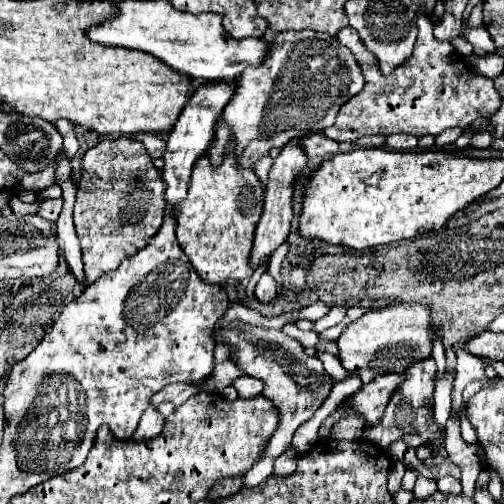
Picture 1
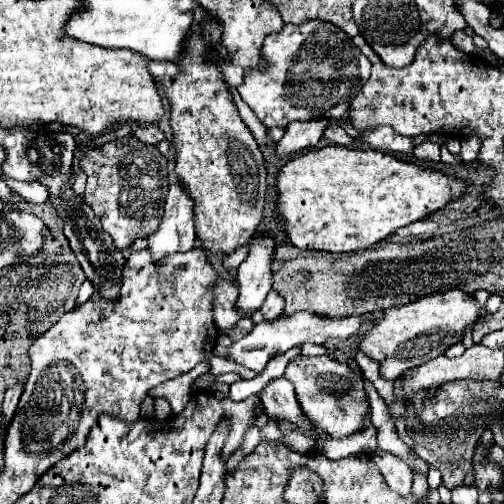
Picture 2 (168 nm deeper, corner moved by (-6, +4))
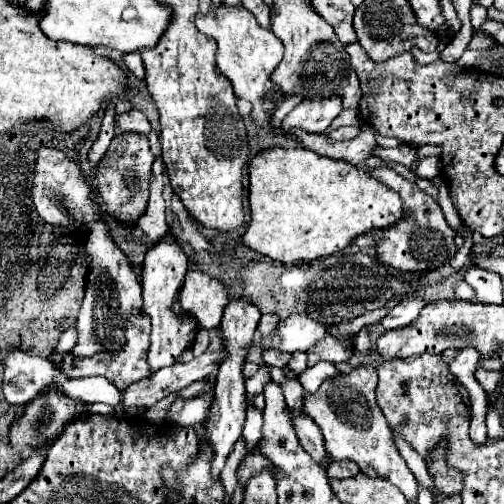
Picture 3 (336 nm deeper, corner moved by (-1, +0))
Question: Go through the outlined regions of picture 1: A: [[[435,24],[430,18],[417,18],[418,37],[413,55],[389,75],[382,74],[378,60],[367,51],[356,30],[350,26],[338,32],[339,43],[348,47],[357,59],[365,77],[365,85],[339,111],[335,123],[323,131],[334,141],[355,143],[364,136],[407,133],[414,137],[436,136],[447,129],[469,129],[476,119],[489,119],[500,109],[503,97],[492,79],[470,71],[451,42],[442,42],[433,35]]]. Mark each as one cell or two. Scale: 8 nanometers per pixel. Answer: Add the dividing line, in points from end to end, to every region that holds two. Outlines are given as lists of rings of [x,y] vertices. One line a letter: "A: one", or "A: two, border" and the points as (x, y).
A: one

